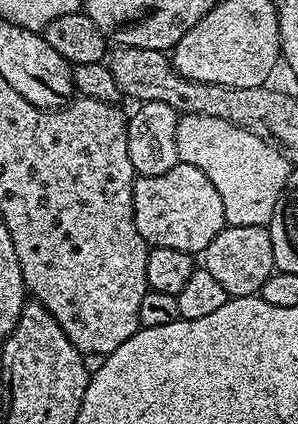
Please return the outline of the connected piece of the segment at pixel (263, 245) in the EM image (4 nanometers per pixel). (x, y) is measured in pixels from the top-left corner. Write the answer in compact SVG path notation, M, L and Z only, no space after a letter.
M229 224L206 246L202 254L202 267L210 270L222 290L231 298L234 296L255 296L262 290L266 278L276 271L274 242L265 226L234 226Z

